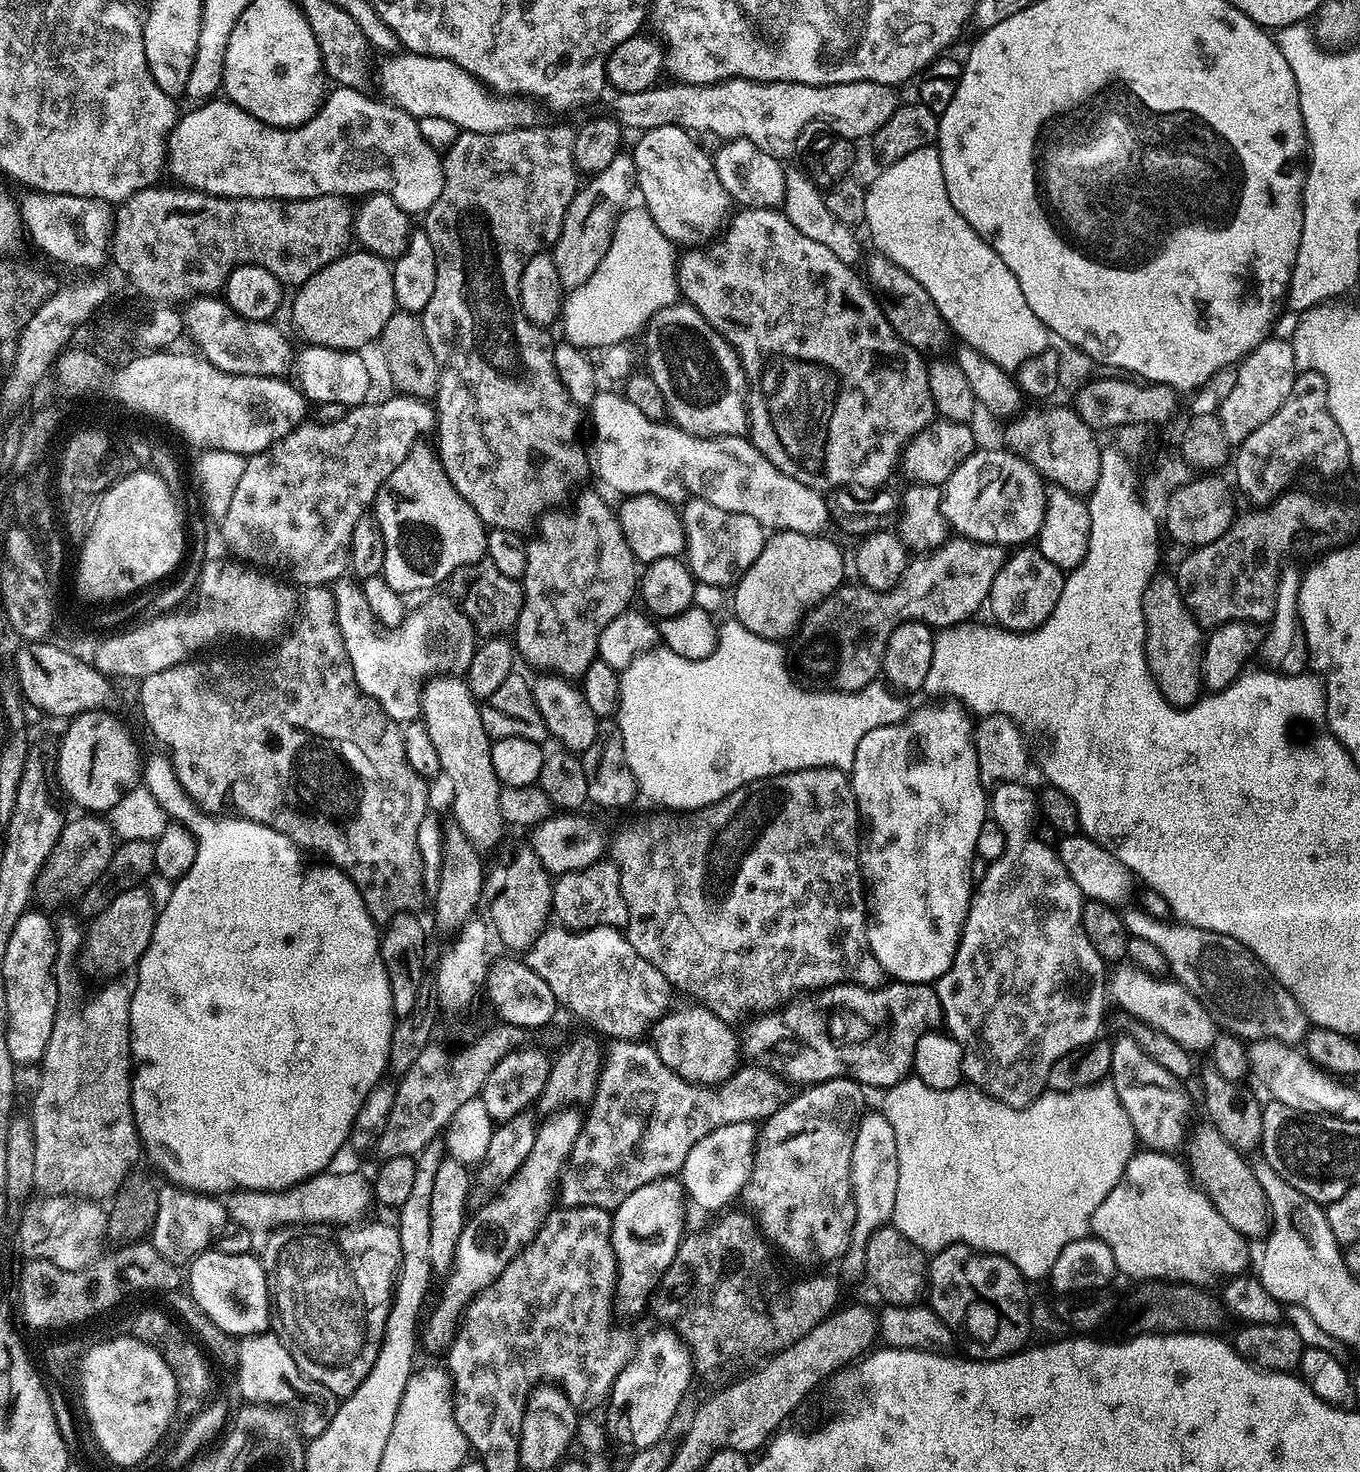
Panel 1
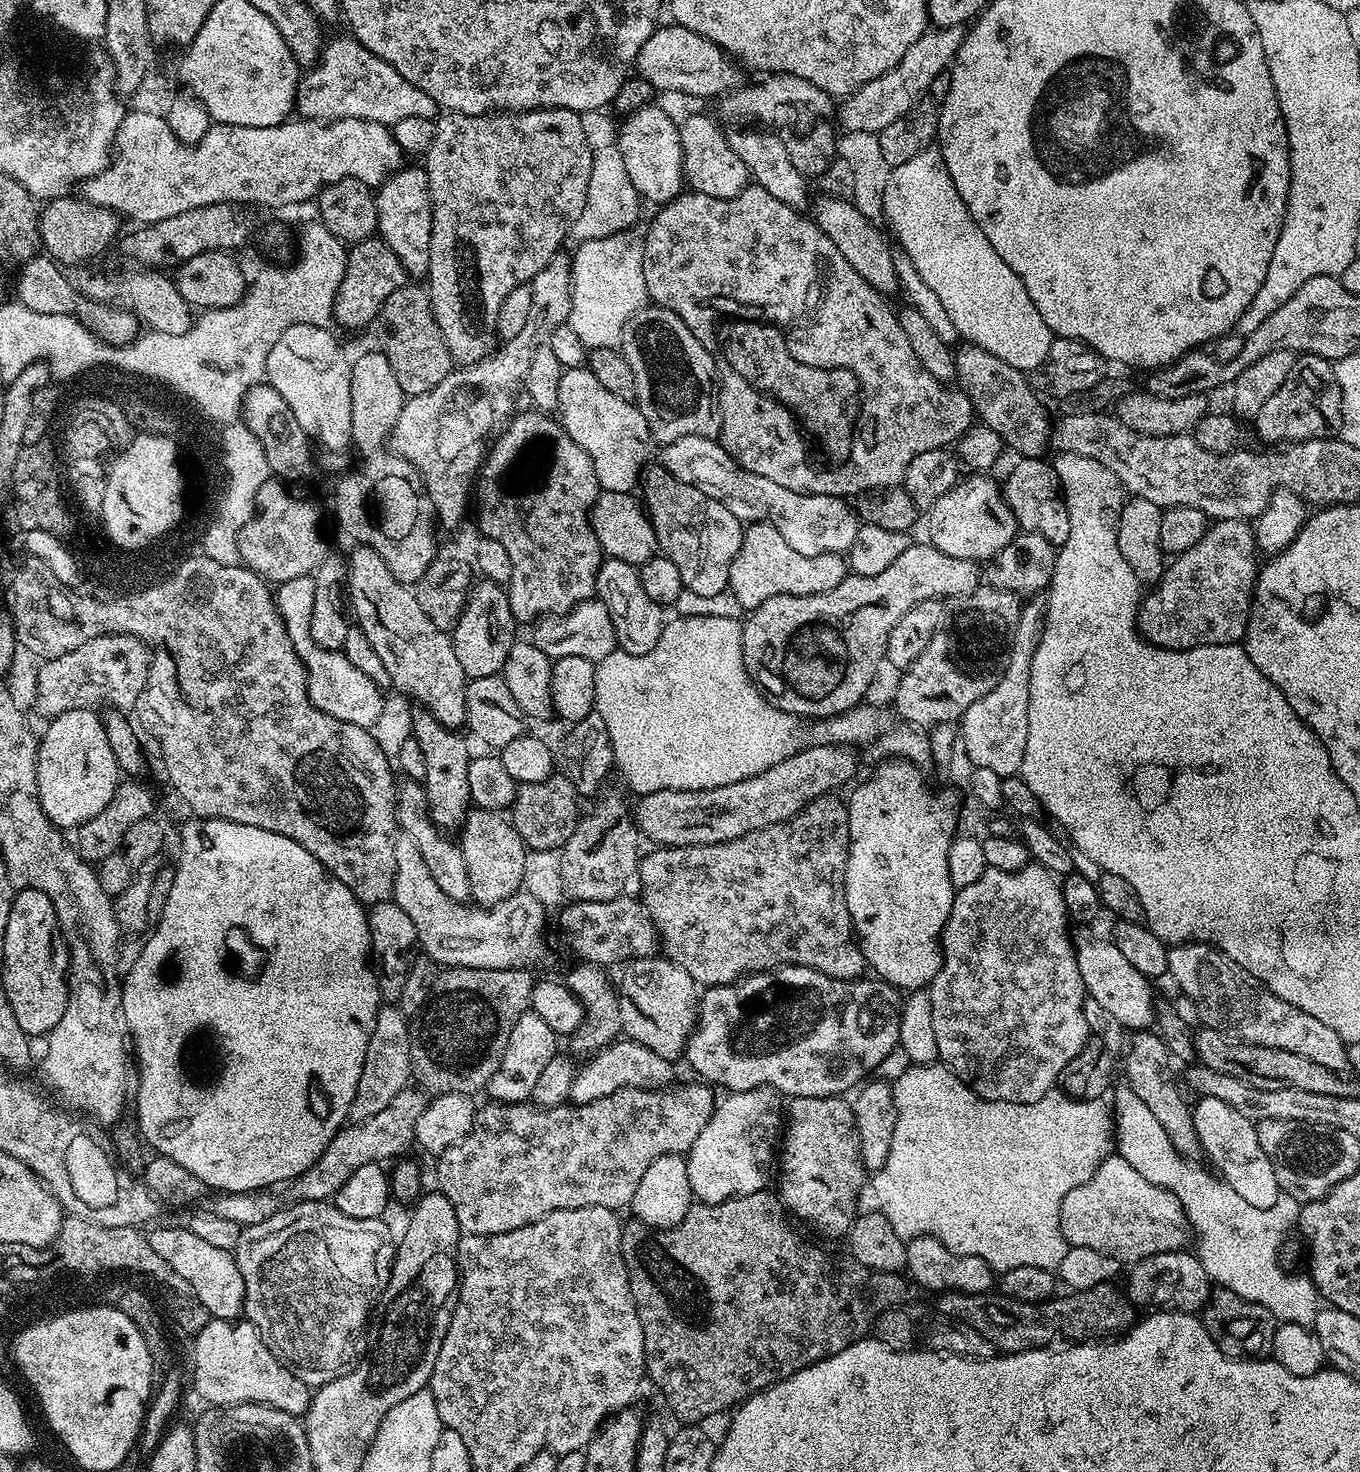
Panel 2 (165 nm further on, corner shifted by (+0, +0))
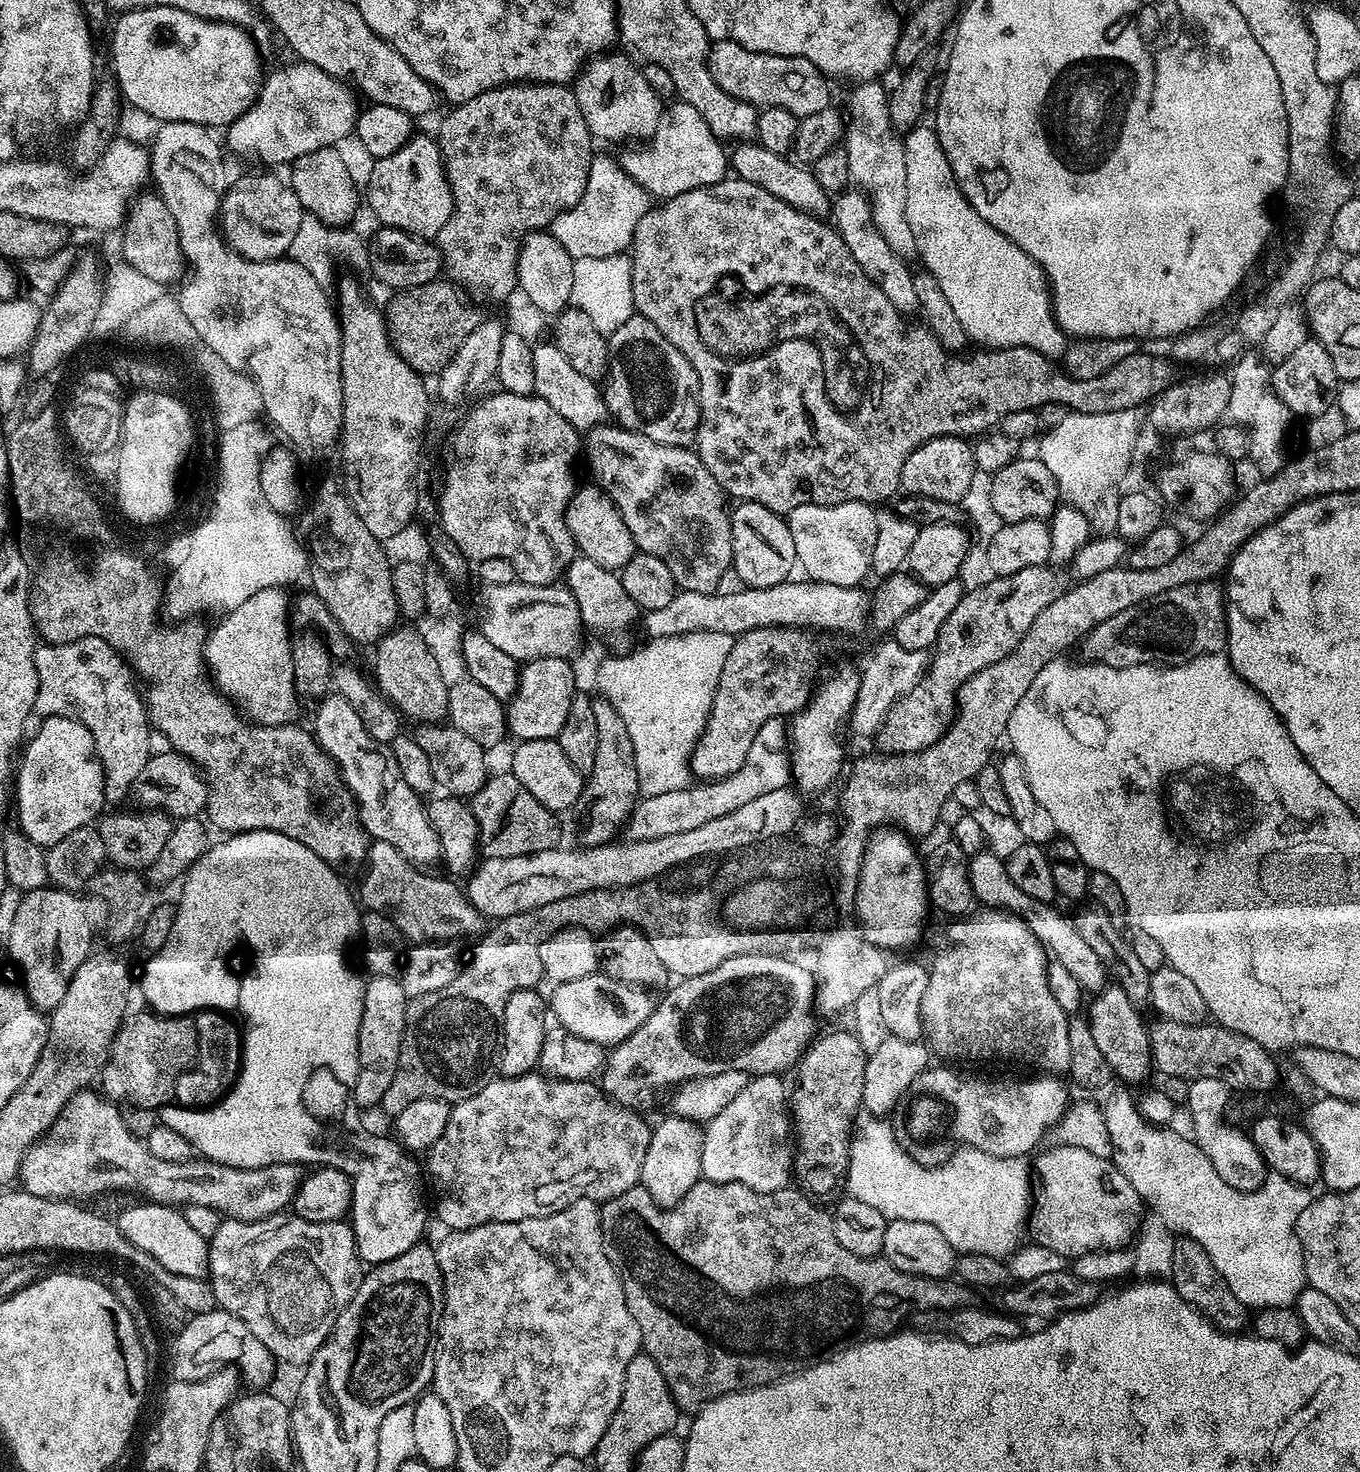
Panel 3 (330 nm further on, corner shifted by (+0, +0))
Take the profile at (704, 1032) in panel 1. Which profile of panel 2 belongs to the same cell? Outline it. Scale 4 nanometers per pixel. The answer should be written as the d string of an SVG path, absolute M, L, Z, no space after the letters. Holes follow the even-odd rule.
M660 954L633 958L623 965L622 971L624 973L620 976L620 984L618 980L618 995L620 997L620 1027L623 1035L654 1050L658 1058L679 1061L679 1056L681 1059L685 1055L688 1040L696 1028L696 1015L700 1012L700 996L696 980L690 978L690 974L682 970L682 966L678 966Z

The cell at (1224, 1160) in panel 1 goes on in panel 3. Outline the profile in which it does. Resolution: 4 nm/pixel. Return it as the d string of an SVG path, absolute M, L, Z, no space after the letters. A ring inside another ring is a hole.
M1105 986L1091 997L1092 1005L1087 1005L1086 1019L1090 1034L1094 1034L1094 1043L1098 1050L1110 1062L1110 1070L1117 1081L1125 1080L1128 1084L1140 1084L1148 1075L1153 1075L1152 1051L1148 1037L1148 1024L1143 1020L1141 1009L1135 1008L1115 986Z

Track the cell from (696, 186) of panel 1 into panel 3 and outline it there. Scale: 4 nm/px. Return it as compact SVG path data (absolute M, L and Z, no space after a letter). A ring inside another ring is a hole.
M617 50L607 54L593 56L580 69L579 76L574 81L574 91L578 98L578 106L582 110L582 118L586 122L589 132L597 141L600 140L628 140L624 142L644 142L654 134L658 126L658 118L662 111L662 97L646 82L643 71L632 65L631 55L623 56Z

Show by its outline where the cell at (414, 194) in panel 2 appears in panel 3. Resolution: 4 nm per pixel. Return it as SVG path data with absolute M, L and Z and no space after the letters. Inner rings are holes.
M414 134L402 150L394 150L394 154L376 160L366 191L366 207L377 215L383 227L397 228L421 240L435 241L452 213L452 191L444 172L444 156L433 137L431 140L428 136Z

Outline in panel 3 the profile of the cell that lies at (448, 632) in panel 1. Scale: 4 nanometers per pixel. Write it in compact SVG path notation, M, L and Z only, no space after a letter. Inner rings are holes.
M280 586L258 590L242 606L227 613L204 641L204 662L211 683L254 724L287 724L295 717L298 695L288 636L290 600L283 591Z

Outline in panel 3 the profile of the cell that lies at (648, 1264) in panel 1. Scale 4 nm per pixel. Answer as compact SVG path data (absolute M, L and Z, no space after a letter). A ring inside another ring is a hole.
M671 1114L653 1127L650 1146L646 1146L646 1158L642 1158L640 1184L650 1190L650 1198L663 1208L672 1208L702 1179L702 1142L704 1128L695 1120L687 1120Z

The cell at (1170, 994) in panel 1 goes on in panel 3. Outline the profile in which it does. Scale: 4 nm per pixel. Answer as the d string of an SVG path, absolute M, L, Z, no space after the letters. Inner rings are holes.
M983 850L973 855L966 865L968 884L972 888L973 897L983 907L1000 908L1004 912L1011 912L1013 916L1023 918L1031 926L1032 933L1040 939L1041 944L1050 953L1051 959L1066 966L1085 993L1095 994L1105 987L1104 964L1098 958L1098 954L1094 954L1094 950L1090 950L1088 943L1078 934L1071 915L1063 916L1056 909L1055 903L1043 904L1030 898L1030 894L1022 894L1022 890L1018 890L1018 886L1014 886L1014 882L1010 882L1004 869L1004 860L989 850Z

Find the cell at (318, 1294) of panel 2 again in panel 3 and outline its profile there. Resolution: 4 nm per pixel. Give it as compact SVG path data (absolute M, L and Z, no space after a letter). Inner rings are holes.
M277 1214L259 1225L221 1219L218 1230L208 1240L208 1276L215 1303L246 1322L250 1334L270 1350L277 1361L307 1365L332 1333L334 1322L354 1298L362 1279L362 1261L356 1252L356 1236L351 1223L343 1219L310 1222L295 1214Z

